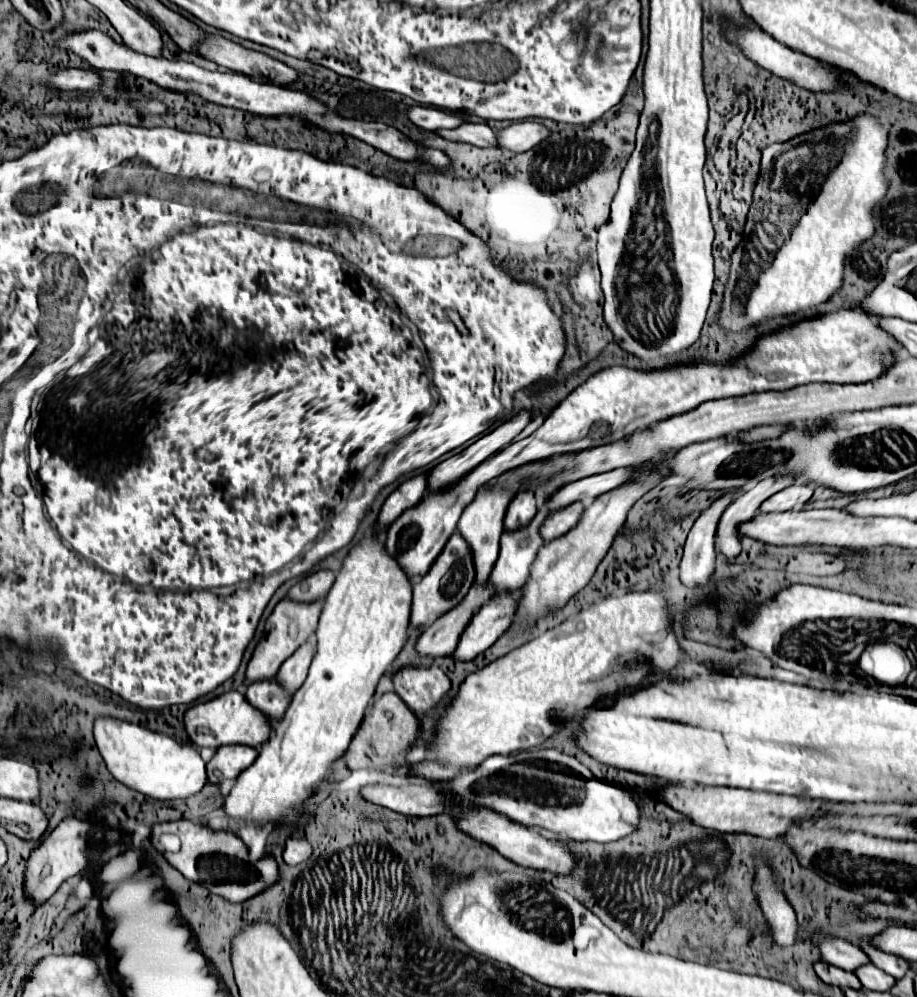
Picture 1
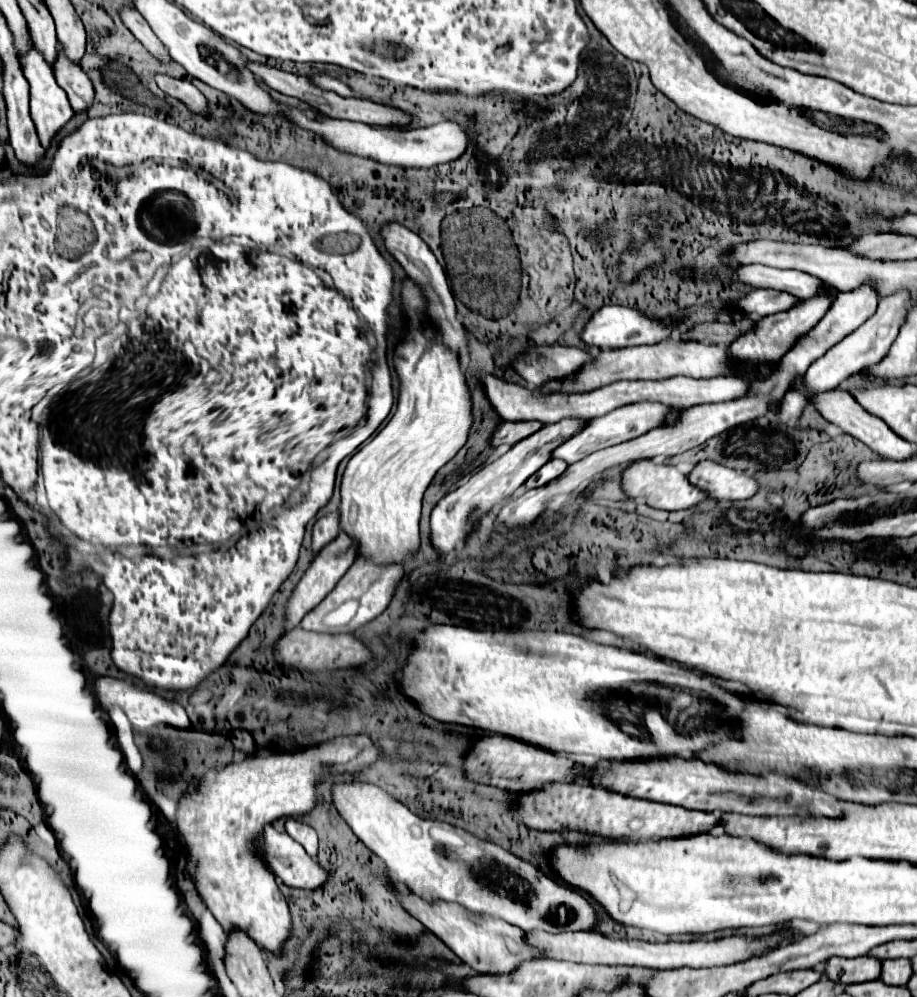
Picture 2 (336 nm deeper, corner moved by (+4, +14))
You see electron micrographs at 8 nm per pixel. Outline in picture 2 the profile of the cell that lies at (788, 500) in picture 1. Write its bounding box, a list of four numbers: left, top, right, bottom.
[688,462,760,500]

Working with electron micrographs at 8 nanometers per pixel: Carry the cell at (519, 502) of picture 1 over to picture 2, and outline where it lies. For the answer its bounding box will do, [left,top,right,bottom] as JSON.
[524,460,566,488]

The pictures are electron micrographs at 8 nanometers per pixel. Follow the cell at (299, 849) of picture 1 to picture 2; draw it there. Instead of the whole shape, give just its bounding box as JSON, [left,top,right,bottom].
[286,818,318,860]

